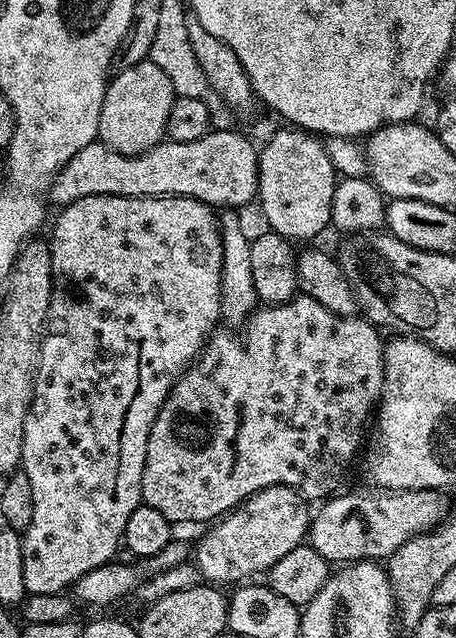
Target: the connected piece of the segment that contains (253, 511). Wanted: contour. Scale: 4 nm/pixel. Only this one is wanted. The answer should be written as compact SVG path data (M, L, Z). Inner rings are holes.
M269 485L258 493L250 493L236 509L224 514L216 523L210 524L209 529L201 537L201 542L195 545L195 561L197 569L204 580L225 587L228 581L241 583L253 579L256 573L264 574L272 565L279 563L287 551L306 540L311 520L311 505L296 489L286 485Z

